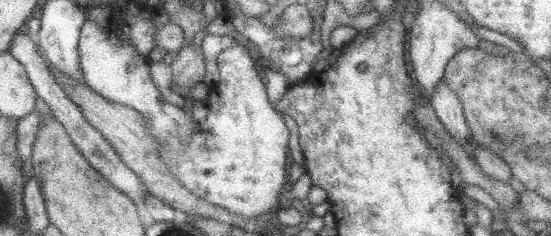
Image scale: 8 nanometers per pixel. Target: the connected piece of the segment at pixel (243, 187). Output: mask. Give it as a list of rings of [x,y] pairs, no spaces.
[[[86,18],[83,20],[77,40],[77,55],[83,82],[111,102],[131,107],[141,113],[146,122],[148,134],[157,139],[161,145],[159,157],[169,167],[173,177],[191,191],[197,198],[203,199],[215,206],[221,207],[233,215],[245,219],[257,219],[267,216],[269,209],[284,198],[287,190],[287,138],[289,132],[281,115],[269,103],[262,73],[253,65],[253,59],[247,49],[242,46],[232,46],[223,49],[216,56],[219,72],[218,86],[209,89],[205,100],[207,113],[203,122],[196,122],[191,114],[163,100],[150,77],[149,60],[139,54],[133,46],[122,42],[117,33],[111,33],[108,28],[97,26]]]

